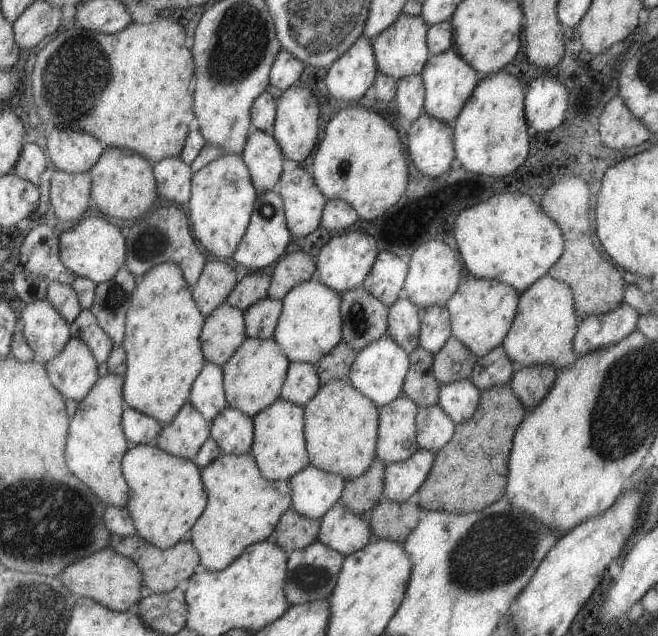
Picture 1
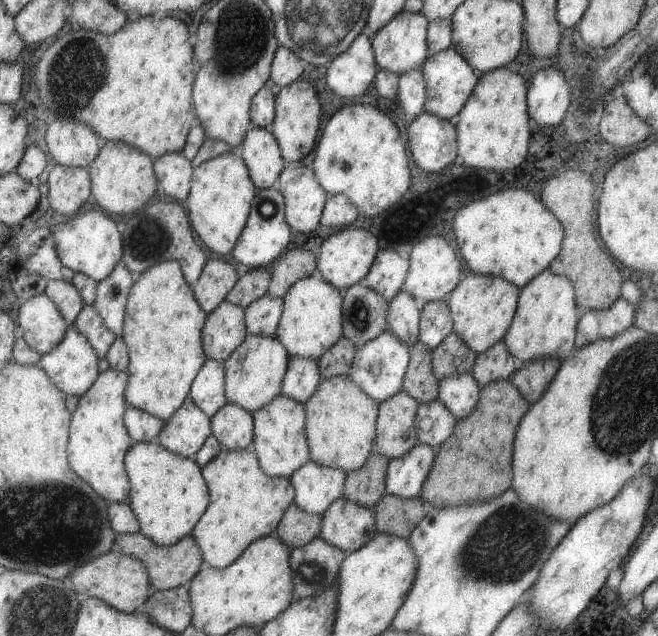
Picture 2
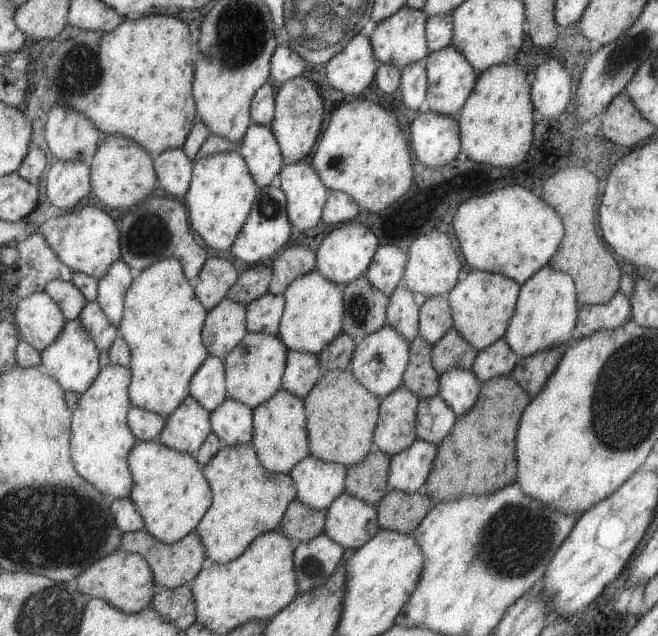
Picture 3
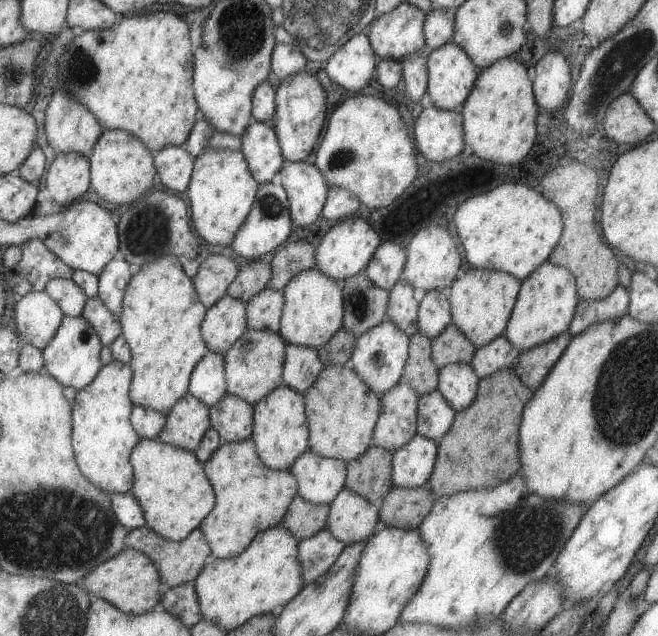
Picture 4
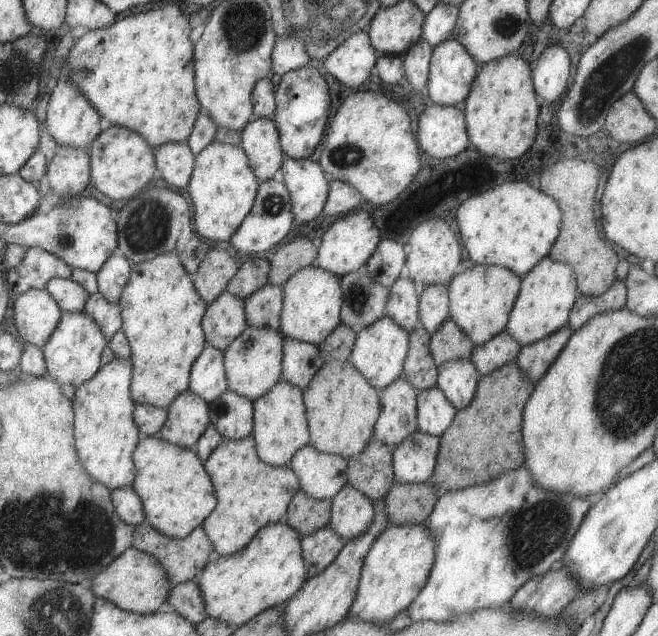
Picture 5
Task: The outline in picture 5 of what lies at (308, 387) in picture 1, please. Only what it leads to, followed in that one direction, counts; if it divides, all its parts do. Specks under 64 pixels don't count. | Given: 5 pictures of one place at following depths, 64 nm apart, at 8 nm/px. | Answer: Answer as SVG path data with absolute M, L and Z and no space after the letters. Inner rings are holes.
M284 337L282 351L282 380L287 380L302 391L305 390L313 374L323 363L317 346Z

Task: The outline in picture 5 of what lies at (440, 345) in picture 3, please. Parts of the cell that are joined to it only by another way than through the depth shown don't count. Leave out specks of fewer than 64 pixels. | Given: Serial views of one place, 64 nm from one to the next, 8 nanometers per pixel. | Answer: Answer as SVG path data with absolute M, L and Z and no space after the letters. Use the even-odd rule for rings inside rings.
M451 318L441 322L429 338L431 358L437 366L449 360L469 360L473 347L469 337Z

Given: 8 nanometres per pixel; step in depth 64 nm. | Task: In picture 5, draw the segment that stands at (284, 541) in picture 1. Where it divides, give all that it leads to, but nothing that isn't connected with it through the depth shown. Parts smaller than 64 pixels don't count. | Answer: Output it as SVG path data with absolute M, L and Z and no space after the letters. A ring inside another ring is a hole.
M300 489L291 497L285 513L285 523L297 530L299 537L313 534L326 526L330 517L331 499L315 500L303 494Z

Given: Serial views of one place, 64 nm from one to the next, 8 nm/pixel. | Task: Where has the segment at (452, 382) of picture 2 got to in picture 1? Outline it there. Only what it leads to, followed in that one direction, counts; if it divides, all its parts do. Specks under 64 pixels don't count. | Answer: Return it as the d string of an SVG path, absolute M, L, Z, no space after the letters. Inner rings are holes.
M470 379L447 382L438 386L438 404L454 425L467 422L478 405L480 390Z

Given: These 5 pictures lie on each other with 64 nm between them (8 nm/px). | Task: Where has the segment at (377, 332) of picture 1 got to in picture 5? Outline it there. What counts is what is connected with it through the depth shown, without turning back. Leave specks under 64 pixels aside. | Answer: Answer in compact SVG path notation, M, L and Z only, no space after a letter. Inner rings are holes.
M364 266L340 277L340 322L356 335L385 314L388 289L375 282Z

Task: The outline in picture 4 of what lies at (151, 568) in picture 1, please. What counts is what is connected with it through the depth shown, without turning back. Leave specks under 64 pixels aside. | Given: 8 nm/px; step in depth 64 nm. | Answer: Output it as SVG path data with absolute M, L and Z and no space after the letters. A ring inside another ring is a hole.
M143 525L129 531L129 534L125 536L125 547L145 554L153 562L153 566L157 568L159 580L165 582L171 588L182 584L193 584L196 575L201 572L206 559L211 556L209 544L207 544L205 536L203 536L199 528L194 528L181 540L170 541L161 538L159 534L155 534L149 526Z

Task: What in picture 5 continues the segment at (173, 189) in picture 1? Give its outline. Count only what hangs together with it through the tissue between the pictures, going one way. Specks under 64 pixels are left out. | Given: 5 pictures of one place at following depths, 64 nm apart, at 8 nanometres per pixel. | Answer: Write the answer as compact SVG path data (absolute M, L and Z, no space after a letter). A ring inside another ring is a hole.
M167 142L152 151L159 176L173 189L185 188L194 165L194 154L186 142Z

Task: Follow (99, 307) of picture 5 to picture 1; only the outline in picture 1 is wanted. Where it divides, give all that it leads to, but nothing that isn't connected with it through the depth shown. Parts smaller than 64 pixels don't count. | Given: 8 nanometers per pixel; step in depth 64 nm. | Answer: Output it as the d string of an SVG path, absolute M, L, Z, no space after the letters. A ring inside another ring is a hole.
M80 309L79 314L69 323L70 336L85 342L85 346L91 350L97 364L103 364L109 358L113 342L111 338L99 328L95 316L89 309Z

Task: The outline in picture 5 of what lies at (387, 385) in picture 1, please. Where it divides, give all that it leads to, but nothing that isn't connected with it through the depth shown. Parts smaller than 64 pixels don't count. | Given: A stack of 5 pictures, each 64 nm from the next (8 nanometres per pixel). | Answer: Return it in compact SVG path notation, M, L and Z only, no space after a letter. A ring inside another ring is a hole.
M381 316L373 324L365 326L354 336L354 343L348 362L351 362L363 378L377 391L389 382L402 376L402 364L408 350L408 332L403 330L389 316Z

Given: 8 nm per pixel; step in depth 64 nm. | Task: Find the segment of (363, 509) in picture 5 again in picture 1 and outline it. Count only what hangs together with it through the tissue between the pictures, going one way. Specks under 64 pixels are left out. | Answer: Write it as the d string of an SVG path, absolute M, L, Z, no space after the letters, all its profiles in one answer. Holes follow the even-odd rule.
M338 501L320 518L316 540L344 557L361 550L372 536L368 514L353 514Z

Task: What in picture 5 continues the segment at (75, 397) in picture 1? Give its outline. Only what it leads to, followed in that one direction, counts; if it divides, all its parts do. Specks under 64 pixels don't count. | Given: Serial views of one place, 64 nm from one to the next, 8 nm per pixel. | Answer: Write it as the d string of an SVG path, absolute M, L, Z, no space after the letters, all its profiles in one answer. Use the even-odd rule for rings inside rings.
M84 311L73 314L62 312L57 326L41 348L48 377L59 384L71 384L74 387L87 382L99 370L101 350L107 343L105 334L101 334L99 326L89 314Z

